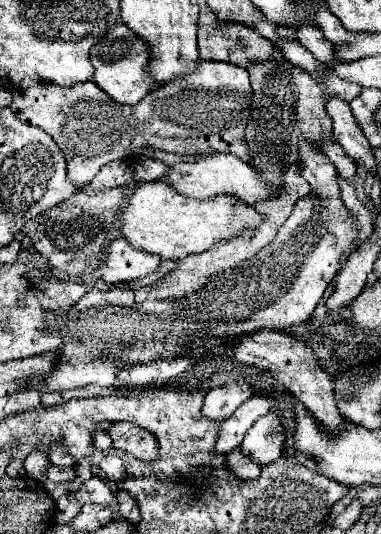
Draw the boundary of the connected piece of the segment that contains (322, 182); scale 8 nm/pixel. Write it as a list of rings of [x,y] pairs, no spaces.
[[[304,145],[300,149],[304,167],[302,173],[310,187],[314,187],[314,195],[302,197],[296,205],[288,221],[280,227],[276,239],[264,247],[264,251],[258,251],[248,263],[240,263],[240,267],[232,267],[232,271],[224,271],[224,275],[216,275],[216,279],[210,279],[208,287],[204,291],[196,291],[196,295],[188,295],[190,299],[168,299],[168,301],[144,301],[134,303],[132,289],[108,289],[98,291],[92,289],[86,293],[72,311],[68,311],[62,321],[58,321],[58,315],[54,311],[44,313],[46,329],[60,331],[62,347],[60,349],[60,363],[56,363],[52,375],[48,379],[40,379],[40,383],[28,383],[28,389],[74,389],[84,385],[102,385],[102,387],[118,387],[116,375],[122,367],[128,365],[140,365],[150,361],[162,361],[162,359],[180,359],[180,357],[194,357],[192,349],[204,347],[206,341],[216,339],[224,347],[234,347],[236,339],[244,335],[252,335],[262,329],[274,329],[284,331],[292,325],[300,325],[310,319],[316,305],[322,301],[324,293],[336,279],[342,255],[352,249],[352,245],[358,241],[358,223],[356,215],[352,215],[342,197],[340,197],[340,185],[336,169],[330,161],[324,159],[324,155],[316,153],[312,147]]]

